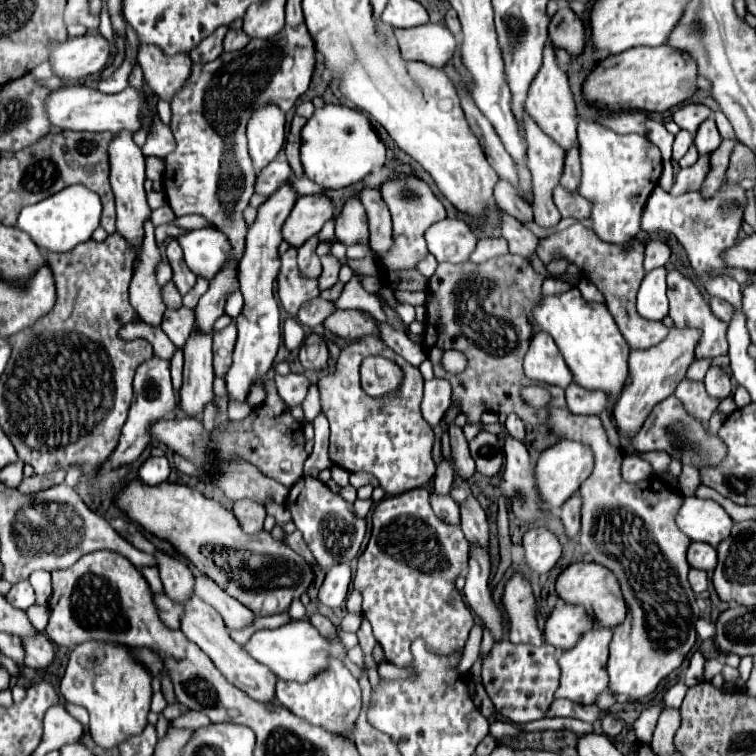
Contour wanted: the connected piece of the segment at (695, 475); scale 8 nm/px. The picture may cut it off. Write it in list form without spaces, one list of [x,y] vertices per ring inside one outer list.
[[[683,467],[683,473],[681,473],[681,477],[679,477],[679,485],[681,485],[681,489],[683,489],[683,493],[685,493],[687,497],[693,497],[695,491],[697,491],[697,487],[701,485],[699,471],[693,469],[693,467]]]

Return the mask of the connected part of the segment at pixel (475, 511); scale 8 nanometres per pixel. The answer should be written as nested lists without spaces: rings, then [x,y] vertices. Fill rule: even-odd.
[[[469,495],[465,505],[459,505],[459,513],[461,513],[461,531],[465,533],[465,539],[487,547],[489,525],[479,501],[473,495]]]

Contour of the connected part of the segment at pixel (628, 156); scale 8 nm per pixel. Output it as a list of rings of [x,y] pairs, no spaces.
[[[579,121],[581,185],[579,195],[593,203],[593,231],[609,243],[635,239],[641,225],[641,213],[647,197],[661,175],[661,151],[649,139],[629,133],[619,135],[593,121]]]

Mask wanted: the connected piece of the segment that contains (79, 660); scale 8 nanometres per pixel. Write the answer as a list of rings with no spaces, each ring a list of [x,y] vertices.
[[[79,643],[69,657],[65,675],[61,679],[61,695],[67,703],[81,705],[89,711],[89,733],[93,741],[105,751],[115,749],[131,735],[145,729],[151,705],[151,671],[133,657],[129,647],[117,643]]]

